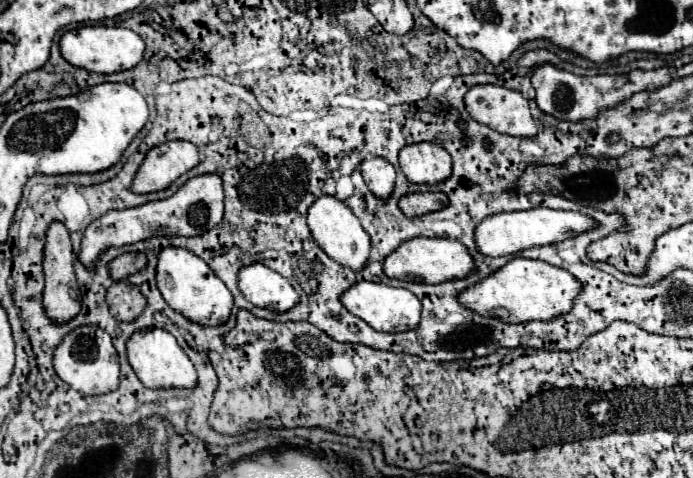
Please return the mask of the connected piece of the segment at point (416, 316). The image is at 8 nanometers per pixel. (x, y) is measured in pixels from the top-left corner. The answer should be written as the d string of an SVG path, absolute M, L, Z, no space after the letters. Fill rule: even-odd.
M360 280L352 284L344 294L340 294L340 302L346 306L346 310L364 322L368 322L374 330L380 332L404 332L412 330L420 322L420 310L422 304L420 300L406 288L392 288L386 284L376 284L376 282L366 282Z

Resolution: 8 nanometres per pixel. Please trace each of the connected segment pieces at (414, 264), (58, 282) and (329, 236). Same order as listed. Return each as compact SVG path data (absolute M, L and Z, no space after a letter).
M410 238L402 242L388 258L384 260L384 274L388 278L408 280L408 282L426 282L426 284L440 284L454 278L464 278L474 270L472 256L468 250L454 238Z
M52 222L48 226L46 246L44 246L44 276L46 276L46 286L44 286L46 314L56 322L66 322L74 318L80 312L82 294L74 276L74 252L72 252L70 234L62 222Z
M320 196L312 202L308 208L308 228L312 232L314 242L336 262L352 268L362 270L364 264L370 258L370 236L364 232L360 220L354 216L354 212L338 198L334 196Z

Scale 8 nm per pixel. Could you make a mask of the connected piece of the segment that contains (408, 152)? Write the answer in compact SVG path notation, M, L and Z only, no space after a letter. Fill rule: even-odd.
M416 142L400 150L400 168L410 182L434 184L450 176L452 158L434 142Z

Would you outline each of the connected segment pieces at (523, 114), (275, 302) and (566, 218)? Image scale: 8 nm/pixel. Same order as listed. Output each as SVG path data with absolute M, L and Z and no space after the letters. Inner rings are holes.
M496 84L472 86L466 92L464 102L466 102L466 110L470 112L470 116L480 124L490 126L492 130L498 130L498 132L510 134L510 136L518 136L518 138L532 138L538 132L536 122L530 114L530 108L528 108L528 100L516 90L508 90L508 88L502 88Z
M248 264L238 270L238 288L254 306L286 312L298 302L292 284L264 264Z
M534 208L534 210L522 210L522 212L500 212L484 218L476 230L476 248L484 256L506 256L506 254L516 254L526 248L534 246L546 246L554 244L566 238L572 238L580 232L592 230L594 220L580 214L580 212L566 212L566 210L552 210L552 208Z

